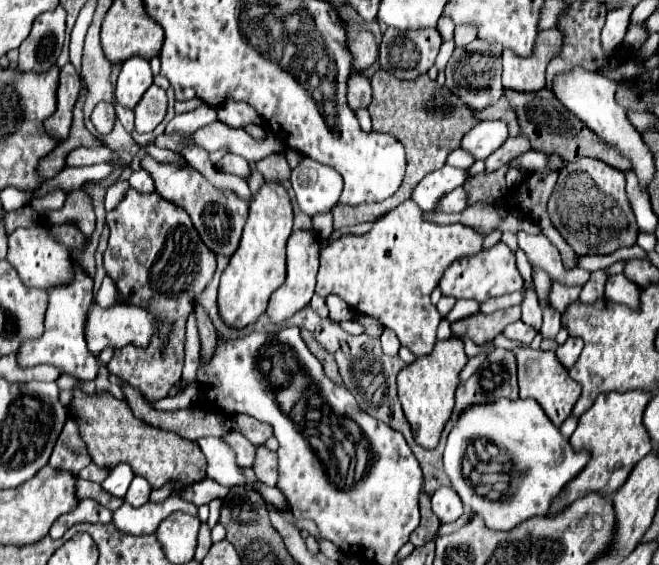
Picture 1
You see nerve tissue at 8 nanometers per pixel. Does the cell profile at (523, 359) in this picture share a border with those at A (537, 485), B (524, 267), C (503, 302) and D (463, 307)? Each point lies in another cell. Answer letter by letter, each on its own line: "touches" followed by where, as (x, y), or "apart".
A: touches (542, 410)
B: apart
C: apart
D: apart

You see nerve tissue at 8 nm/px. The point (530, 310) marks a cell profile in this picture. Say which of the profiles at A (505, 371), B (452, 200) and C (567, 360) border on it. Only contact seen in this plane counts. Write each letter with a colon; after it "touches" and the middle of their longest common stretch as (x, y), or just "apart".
A: apart
B: apart
C: apart

